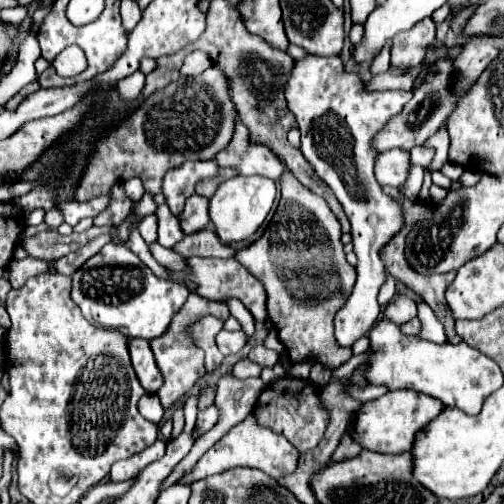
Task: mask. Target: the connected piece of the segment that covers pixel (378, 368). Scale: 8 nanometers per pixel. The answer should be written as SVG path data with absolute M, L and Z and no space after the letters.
M381 319L371 331L371 349L375 353L367 359L367 379L371 385L387 385L395 389L413 389L431 397L437 397L447 407L463 409L469 415L477 415L483 405L483 397L489 397L495 389L503 385L503 373L499 365L483 355L479 349L469 347L467 343L431 343L421 341L411 335L403 335L397 325L389 319Z

